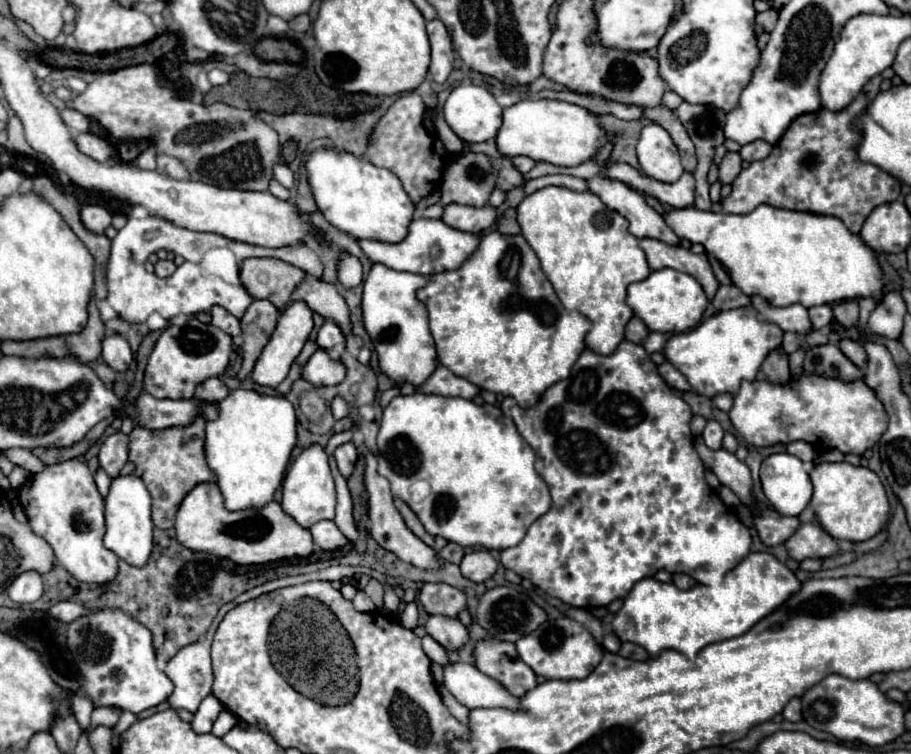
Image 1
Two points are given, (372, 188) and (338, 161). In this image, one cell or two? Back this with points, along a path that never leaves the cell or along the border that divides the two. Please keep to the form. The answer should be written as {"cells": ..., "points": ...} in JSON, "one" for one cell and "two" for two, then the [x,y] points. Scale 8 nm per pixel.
{"cells":"one","points":[[361,178]]}

